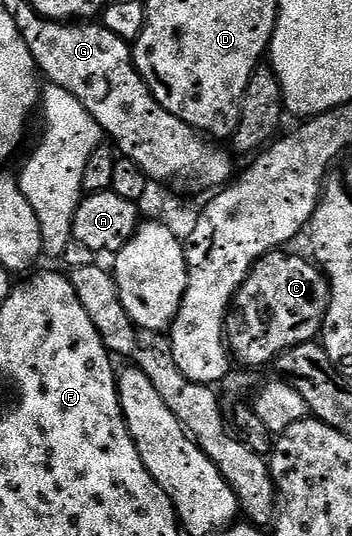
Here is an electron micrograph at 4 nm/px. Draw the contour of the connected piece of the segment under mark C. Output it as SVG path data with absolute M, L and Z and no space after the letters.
M280 248L263 255L248 272L241 288L235 291L225 323L225 341L232 359L236 363L244 362L244 367L274 363L275 357L283 350L320 337L329 297L327 279L314 261L306 262L301 255L286 254L287 252L286 249Z

